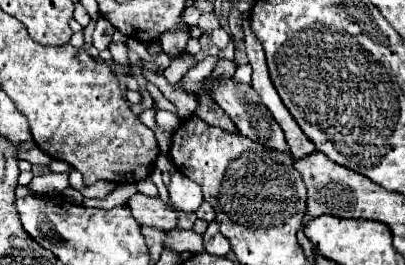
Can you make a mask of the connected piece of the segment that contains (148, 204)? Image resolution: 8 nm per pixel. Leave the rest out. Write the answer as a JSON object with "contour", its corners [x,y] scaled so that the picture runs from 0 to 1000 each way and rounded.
{"contour":[[[341,725],[316,755],[316,770],[321,770],[326,815],[351,853],[380,853],[395,868],[435,860],[435,830],[440,830],[435,792],[415,785],[395,747],[370,747]]]}

